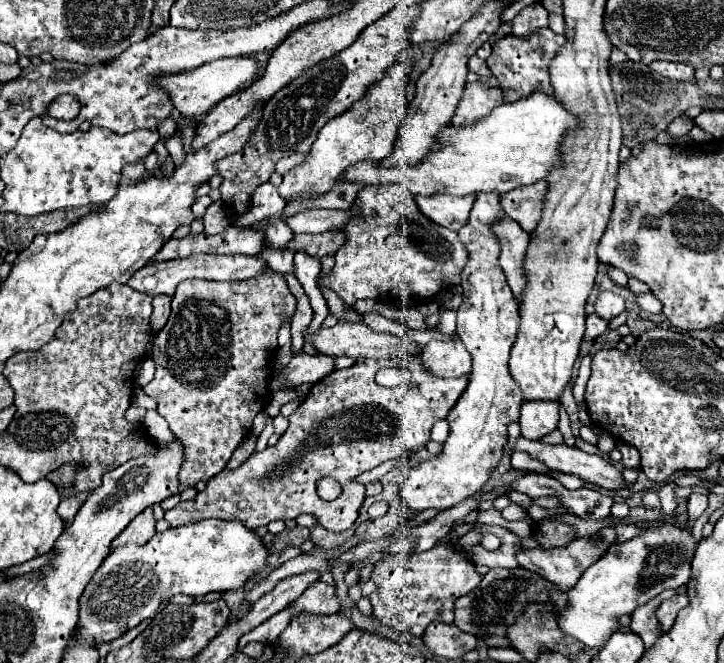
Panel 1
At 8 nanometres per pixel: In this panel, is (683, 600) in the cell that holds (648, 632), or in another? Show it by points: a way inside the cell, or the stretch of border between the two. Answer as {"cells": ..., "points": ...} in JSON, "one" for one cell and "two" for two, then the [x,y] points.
{"cells":"two","points":[[662,633],[659,620],[655,615],[657,607],[663,601],[665,601],[665,599],[673,597],[673,595],[676,595],[678,592],[682,590]]}

